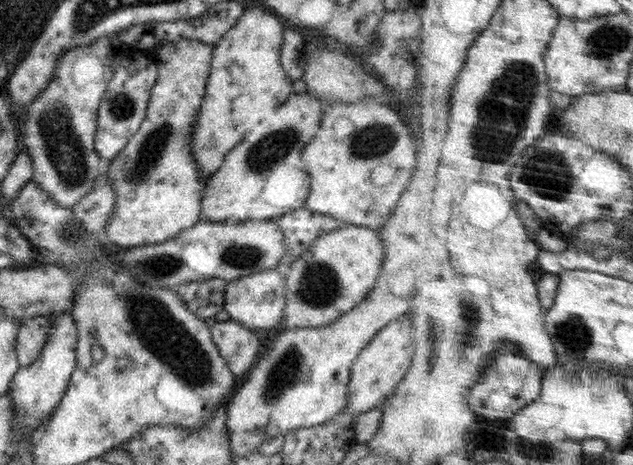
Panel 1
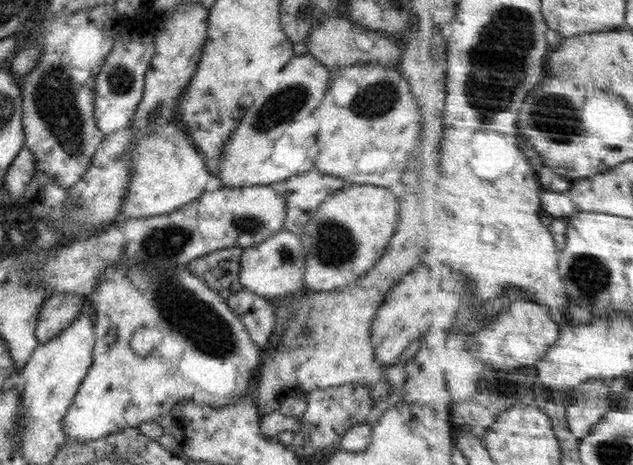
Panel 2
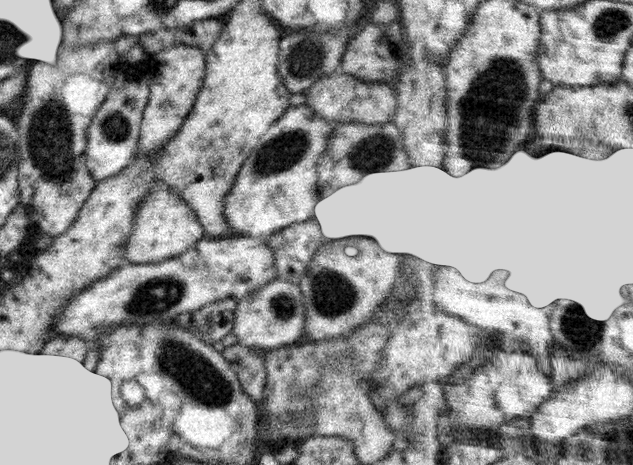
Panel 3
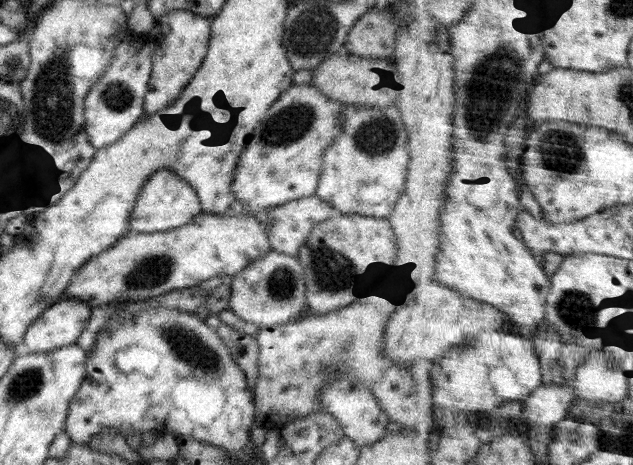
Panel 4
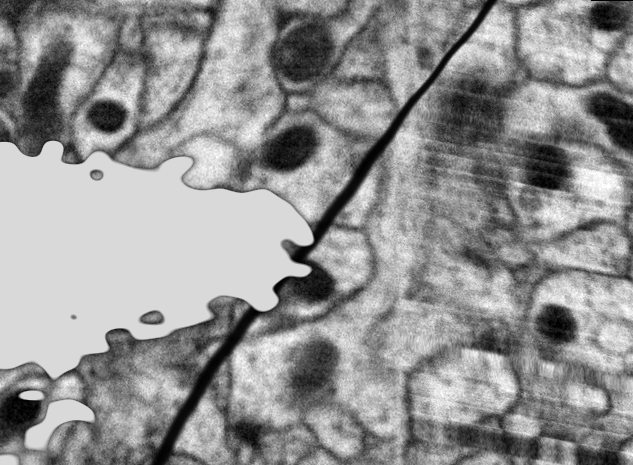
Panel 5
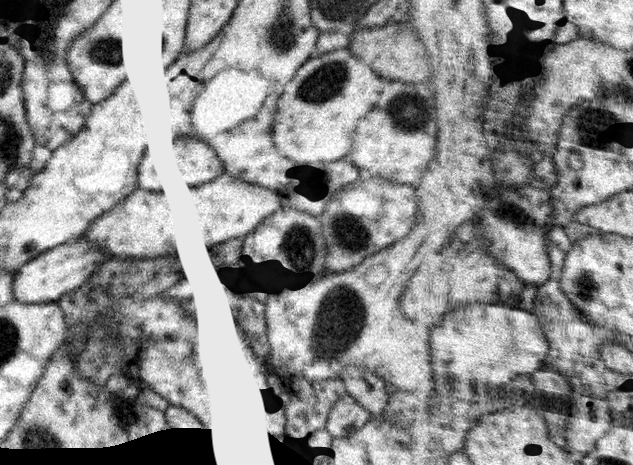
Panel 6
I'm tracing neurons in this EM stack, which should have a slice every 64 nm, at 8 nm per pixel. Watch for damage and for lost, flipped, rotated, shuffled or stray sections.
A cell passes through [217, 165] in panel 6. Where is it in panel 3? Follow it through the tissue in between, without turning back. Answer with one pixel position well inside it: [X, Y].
[165, 227]

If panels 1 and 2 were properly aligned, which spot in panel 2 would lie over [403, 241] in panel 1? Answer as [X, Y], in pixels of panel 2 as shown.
[410, 195]

